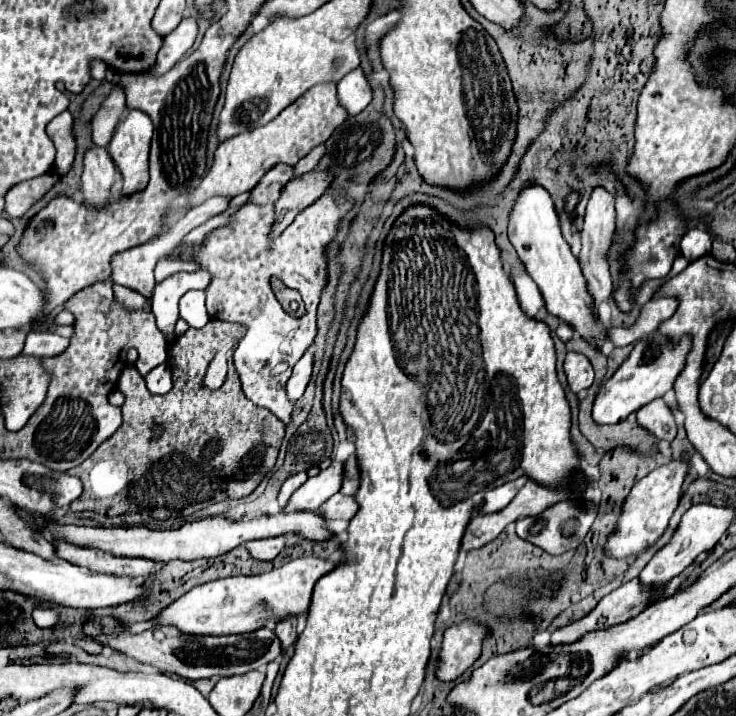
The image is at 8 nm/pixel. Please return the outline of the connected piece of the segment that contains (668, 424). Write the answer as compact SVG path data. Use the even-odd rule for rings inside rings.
M655 399L637 411L639 427L647 429L653 437L671 443L677 435L677 425L671 409L663 399Z

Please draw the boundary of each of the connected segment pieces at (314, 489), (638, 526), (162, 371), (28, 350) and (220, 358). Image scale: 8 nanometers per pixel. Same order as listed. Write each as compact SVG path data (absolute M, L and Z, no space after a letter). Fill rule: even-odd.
M333 461L325 471L321 471L315 477L309 477L307 483L301 485L293 493L287 509L293 509L293 511L301 511L301 509L315 511L315 509L319 509L321 503L325 503L331 495L335 495L341 489L343 475L345 475L345 463Z
M683 453L679 459L673 459L671 463L653 469L649 475L645 475L641 481L637 481L633 485L629 497L623 503L623 513L619 517L617 531L613 535L609 535L609 539L607 539L605 555L613 557L613 559L625 559L631 555L639 555L663 535L673 511L679 505L681 487L689 473L689 463L691 463L689 455Z
M163 363L163 365L155 367L153 371L149 371L145 375L145 383L147 383L147 389L153 391L155 395L165 395L167 389L171 387L171 371L169 371L169 365Z
M29 333L25 341L23 355L37 355L37 357L51 357L61 355L61 351L69 347L69 339L55 335L55 333Z
M218 352L211 365L209 365L209 371L205 375L205 385L209 389L219 389L223 383L225 383L227 377L227 356L224 352Z

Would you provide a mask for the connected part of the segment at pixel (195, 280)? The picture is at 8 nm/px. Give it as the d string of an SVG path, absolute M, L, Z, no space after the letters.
M197 271L197 273L175 273L155 285L155 301L151 309L155 313L157 326L167 341L172 341L176 337L175 324L179 319L179 299L191 289L205 291L209 283L211 273Z

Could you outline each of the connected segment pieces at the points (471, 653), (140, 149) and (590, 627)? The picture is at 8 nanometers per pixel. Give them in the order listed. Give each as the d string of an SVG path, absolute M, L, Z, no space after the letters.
M473 619L449 627L443 633L435 677L439 681L457 681L481 657L485 635L487 629Z
M127 111L125 119L119 121L115 135L107 147L115 167L121 171L123 175L123 195L133 195L141 189L147 187L149 183L149 143L151 143L151 135L153 135L153 123L149 119L149 115L145 115L143 111Z
M631 579L621 585L607 597L599 601L599 605L581 621L565 625L551 635L551 645L575 643L581 635L605 627L613 627L617 623L629 621L633 615L639 615L649 603L649 589L645 589L639 579Z

